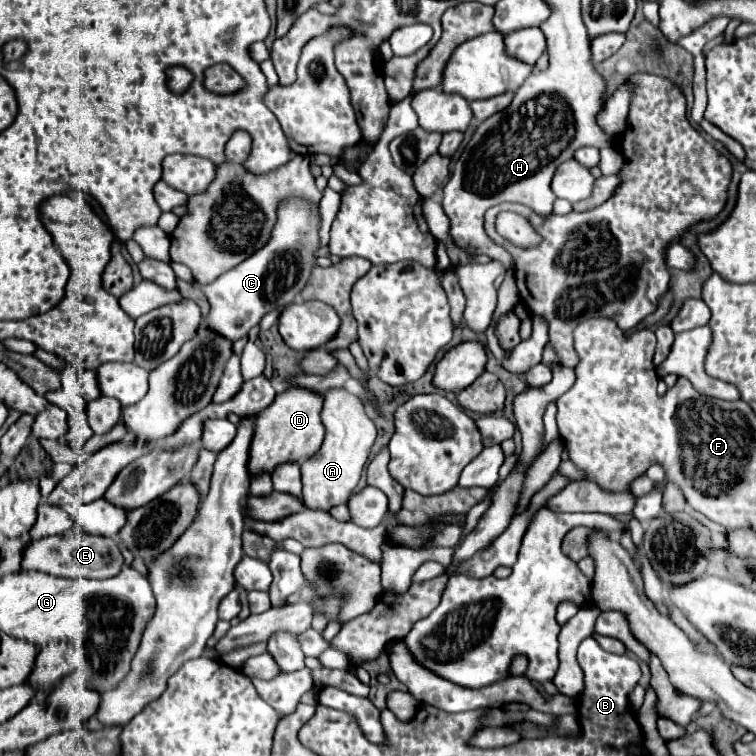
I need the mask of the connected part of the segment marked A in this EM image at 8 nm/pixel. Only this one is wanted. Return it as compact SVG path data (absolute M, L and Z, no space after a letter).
M344 387L328 389L324 395L322 423L326 427L326 439L310 459L300 463L302 471L302 501L308 509L328 511L334 505L346 503L354 487L360 481L364 463L370 455L370 449L376 441L376 425L366 413L362 399Z

